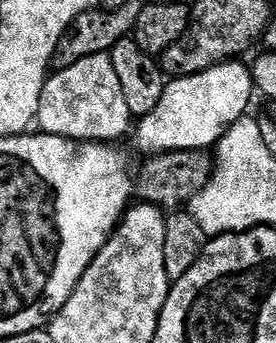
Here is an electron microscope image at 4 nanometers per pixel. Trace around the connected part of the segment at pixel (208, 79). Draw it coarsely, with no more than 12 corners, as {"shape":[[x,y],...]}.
{"shape":[[241,61],[169,79],[140,116],[137,147],[212,148],[246,118],[253,72]]}

